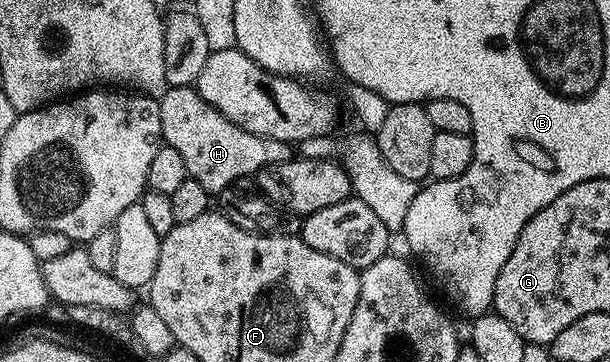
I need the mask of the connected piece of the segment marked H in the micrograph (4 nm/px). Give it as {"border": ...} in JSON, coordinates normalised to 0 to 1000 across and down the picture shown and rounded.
{"border":[[[308,235],[277,240],[266,260],[259,293],[267,392],[289,406],[302,439],[307,492],[328,506],[328,517],[348,539],[367,528],[367,517],[387,494],[420,483],[443,456],[477,442],[479,412],[470,392],[428,378],[413,362],[400,362],[400,351],[387,351],[387,340],[361,318],[354,296],[338,282],[323,243]]]}

